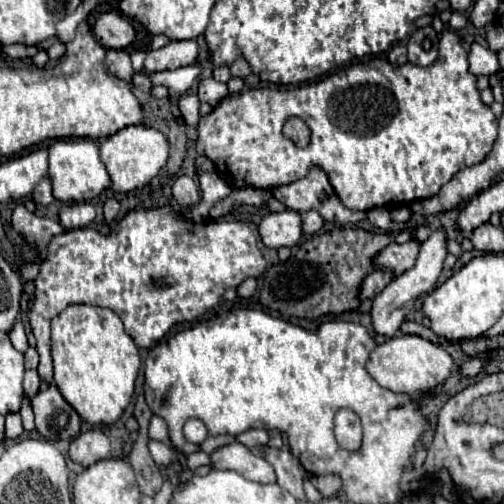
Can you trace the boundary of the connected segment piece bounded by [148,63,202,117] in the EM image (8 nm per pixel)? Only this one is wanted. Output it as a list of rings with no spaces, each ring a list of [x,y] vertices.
[[[194,63],[194,65],[188,65],[188,67],[180,67],[180,69],[174,69],[174,71],[156,71],[156,73],[150,73],[150,81],[152,83],[158,83],[158,85],[164,85],[170,93],[170,101],[172,101],[172,113],[174,117],[180,117],[180,111],[178,111],[178,97],[184,95],[188,91],[188,87],[198,81],[202,75],[202,65],[200,63]]]

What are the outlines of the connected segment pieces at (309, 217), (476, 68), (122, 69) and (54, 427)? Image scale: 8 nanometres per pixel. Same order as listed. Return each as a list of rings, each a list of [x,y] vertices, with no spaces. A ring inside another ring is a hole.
[[[318,211],[302,213],[302,229],[306,235],[316,235],[322,227],[324,227],[324,219],[322,215],[318,215]]]
[[[478,43],[472,45],[470,55],[468,55],[468,63],[470,63],[470,73],[480,77],[480,75],[494,75],[498,73],[498,63],[496,63],[496,53],[490,49],[482,49]]]
[[[110,49],[108,55],[106,55],[106,63],[108,63],[110,73],[114,73],[120,79],[130,81],[134,69],[132,69],[132,63],[130,63],[130,55],[124,49]]]
[[[56,385],[46,391],[38,391],[32,397],[32,409],[36,415],[36,429],[44,439],[72,439],[80,431],[80,415],[66,403]]]

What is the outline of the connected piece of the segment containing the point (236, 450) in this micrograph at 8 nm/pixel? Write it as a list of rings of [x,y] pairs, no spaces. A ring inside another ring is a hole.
[[[232,441],[232,443],[212,451],[210,463],[212,463],[212,469],[232,469],[250,481],[276,483],[276,475],[274,475],[272,465],[266,459],[256,457],[240,441]]]

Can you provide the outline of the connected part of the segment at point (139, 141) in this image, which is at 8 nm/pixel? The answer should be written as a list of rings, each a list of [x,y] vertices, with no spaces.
[[[144,125],[124,127],[100,143],[100,159],[110,173],[112,179],[110,189],[118,193],[130,193],[150,183],[150,179],[166,165],[168,141],[160,131],[152,127],[144,127]]]

